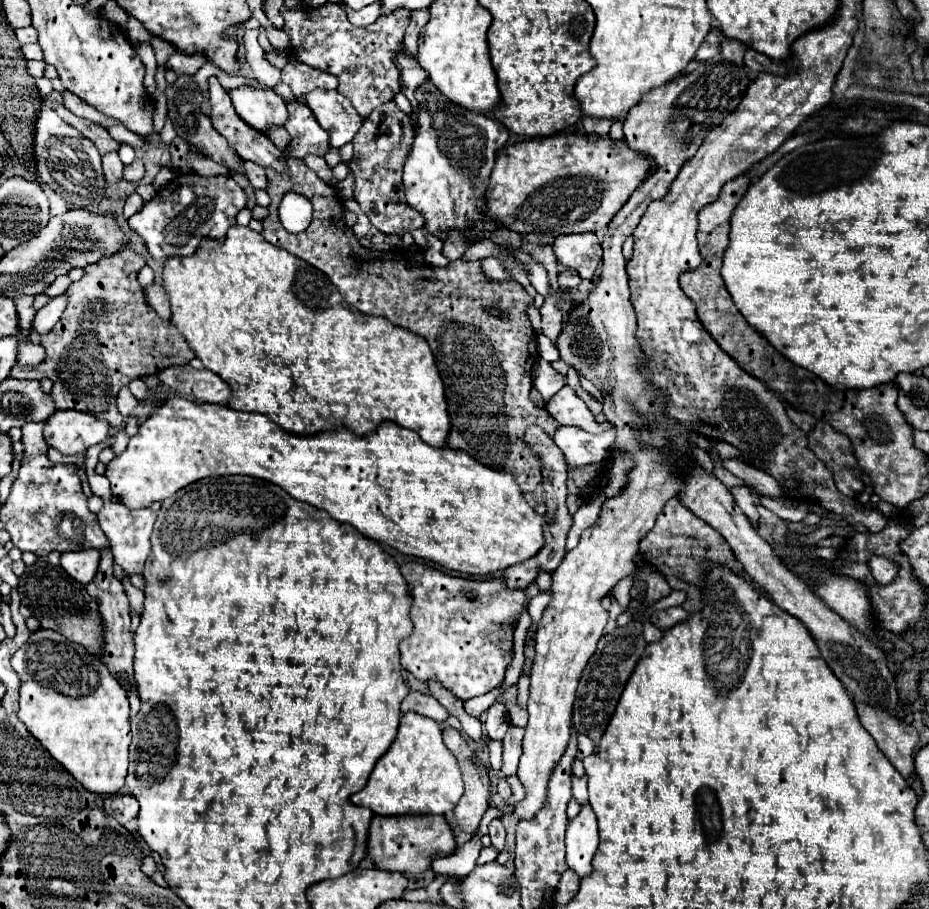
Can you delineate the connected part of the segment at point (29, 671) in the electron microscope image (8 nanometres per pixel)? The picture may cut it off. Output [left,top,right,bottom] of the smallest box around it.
[12,628,130,796]

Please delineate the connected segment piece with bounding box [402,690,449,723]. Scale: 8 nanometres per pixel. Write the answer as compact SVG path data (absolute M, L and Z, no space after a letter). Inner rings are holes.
M412 690L404 700L402 700L402 712L418 712L422 716L428 716L438 723L443 723L449 717L448 711L440 702L434 700L434 696L416 692Z

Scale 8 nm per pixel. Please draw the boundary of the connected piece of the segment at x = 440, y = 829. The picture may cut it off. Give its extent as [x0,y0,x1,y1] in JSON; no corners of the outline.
[366,816,456,874]

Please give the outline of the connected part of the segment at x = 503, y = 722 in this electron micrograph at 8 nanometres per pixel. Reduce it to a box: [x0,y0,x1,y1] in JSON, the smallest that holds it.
[484,702,508,740]

